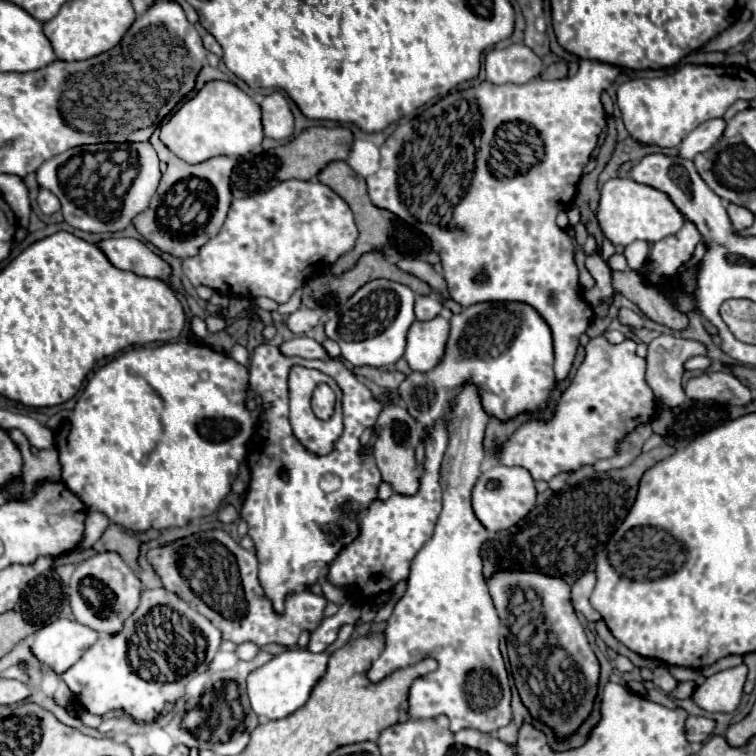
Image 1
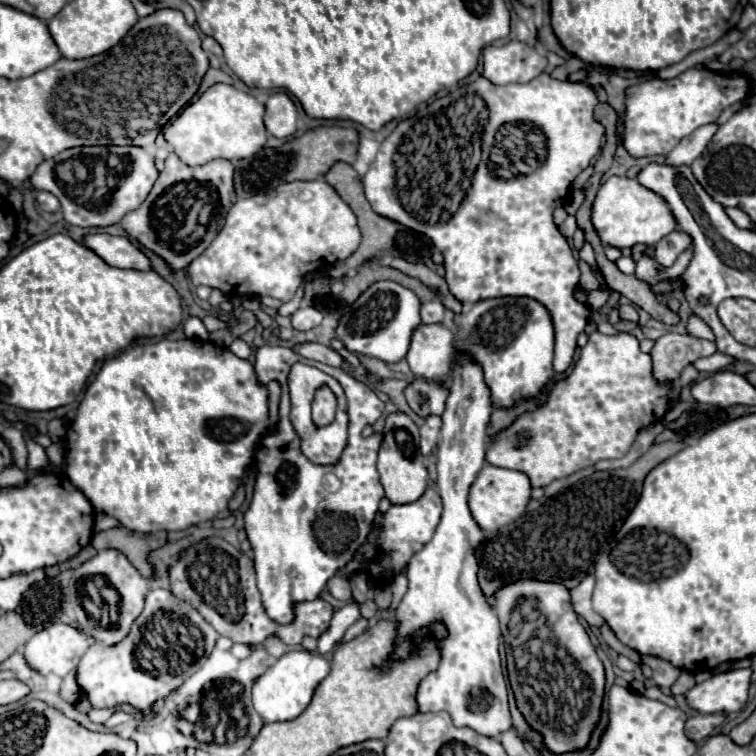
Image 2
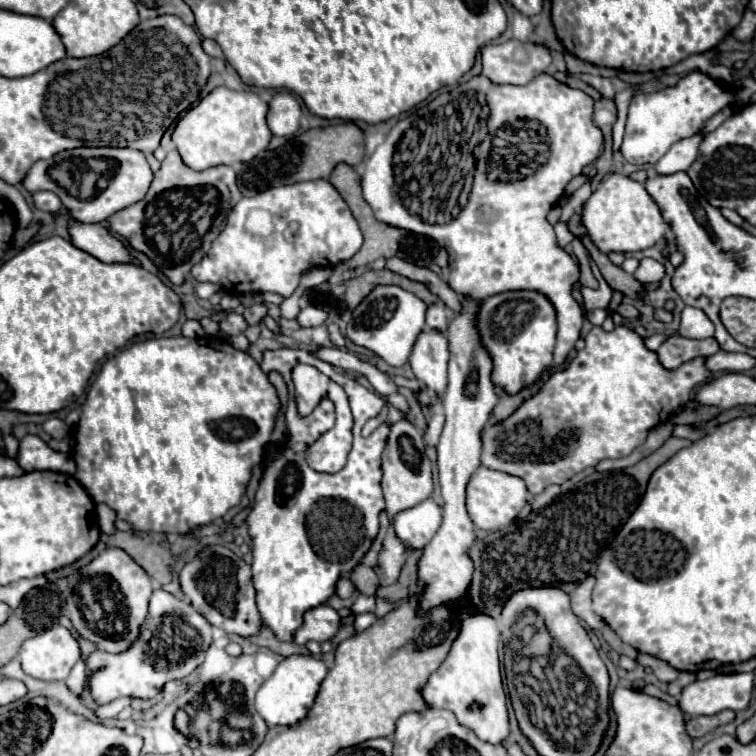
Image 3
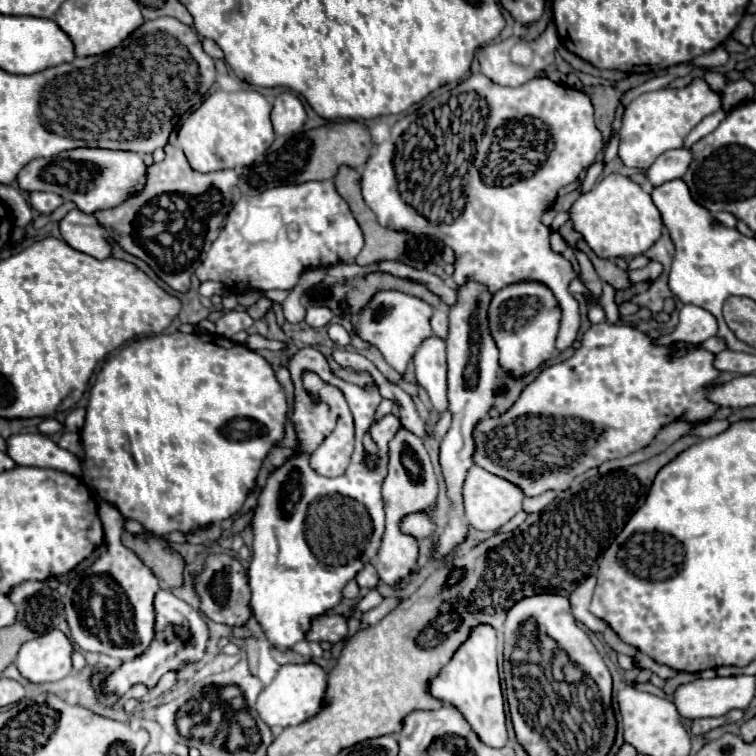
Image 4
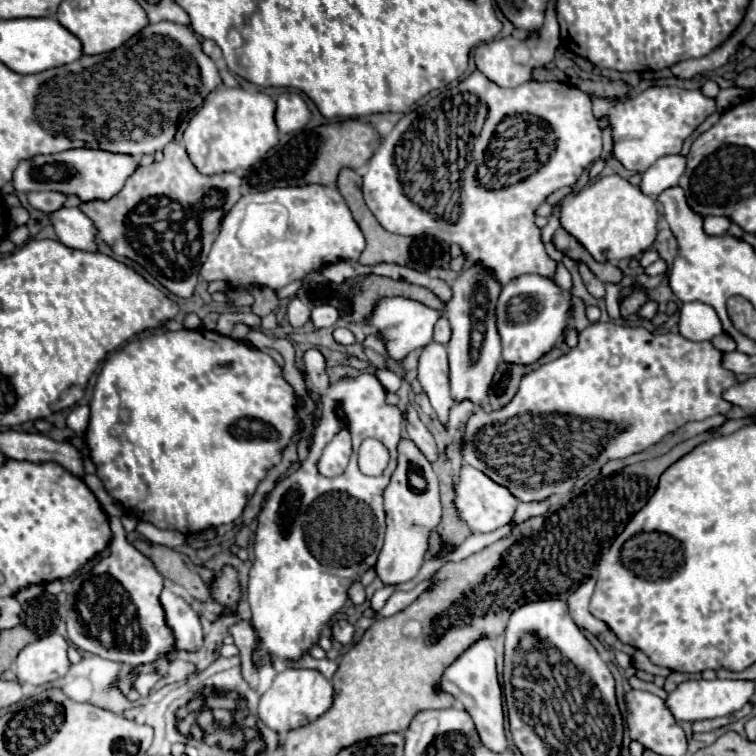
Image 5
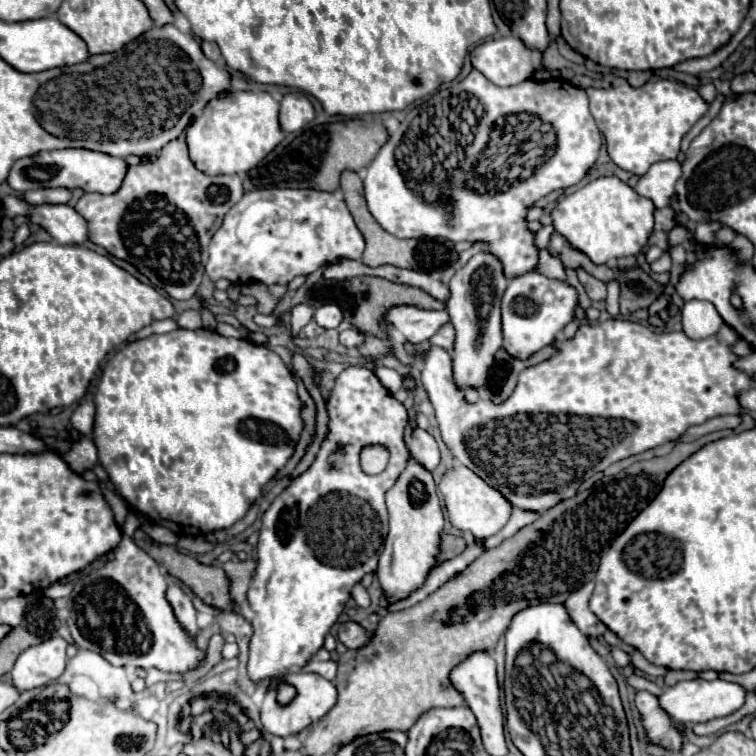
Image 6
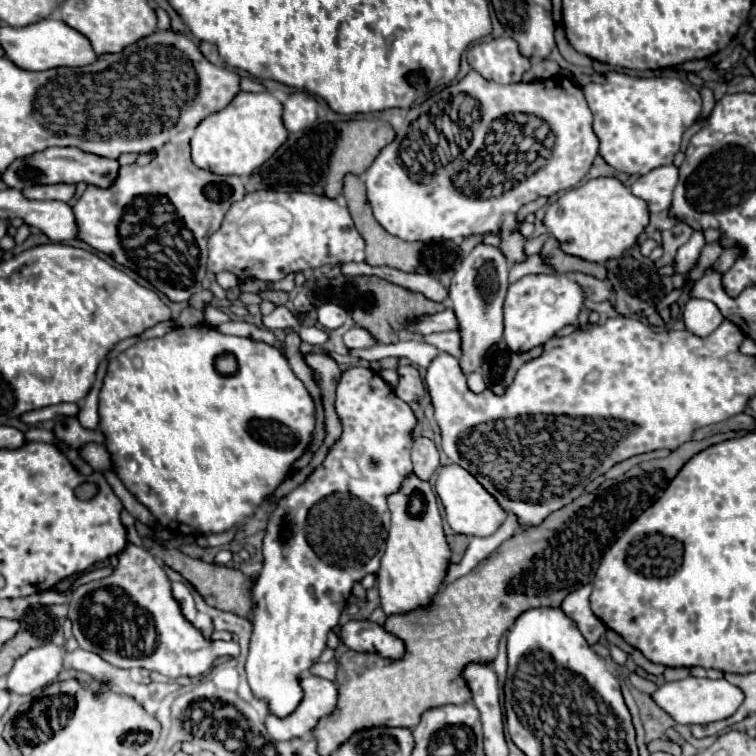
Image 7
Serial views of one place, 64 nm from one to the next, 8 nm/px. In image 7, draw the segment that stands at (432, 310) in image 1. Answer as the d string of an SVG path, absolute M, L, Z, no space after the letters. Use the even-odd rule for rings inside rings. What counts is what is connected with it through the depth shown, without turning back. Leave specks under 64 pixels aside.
M456 330L452 332L438 332L424 336L424 340L432 346L436 346L440 352L448 352L452 356L460 356L460 334Z

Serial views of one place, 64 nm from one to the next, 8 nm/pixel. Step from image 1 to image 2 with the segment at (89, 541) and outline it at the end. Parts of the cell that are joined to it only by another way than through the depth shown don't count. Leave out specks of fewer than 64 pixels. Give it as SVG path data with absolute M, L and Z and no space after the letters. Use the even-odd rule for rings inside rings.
M96 512L92 534L98 534L98 532L102 532L102 530L110 530L110 528L114 528L114 526L120 526L120 522L118 522L116 518L110 518L110 516L104 514L104 512Z

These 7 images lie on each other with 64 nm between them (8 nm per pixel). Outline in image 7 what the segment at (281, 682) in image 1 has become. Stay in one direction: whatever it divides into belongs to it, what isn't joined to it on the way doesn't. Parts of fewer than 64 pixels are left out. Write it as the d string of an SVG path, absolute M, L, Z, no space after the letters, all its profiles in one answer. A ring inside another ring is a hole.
M308 674L300 678L300 686L304 688L304 700L292 716L280 720L270 712L266 714L266 730L274 740L290 740L308 734L322 716L328 716L336 708L338 692L334 682Z

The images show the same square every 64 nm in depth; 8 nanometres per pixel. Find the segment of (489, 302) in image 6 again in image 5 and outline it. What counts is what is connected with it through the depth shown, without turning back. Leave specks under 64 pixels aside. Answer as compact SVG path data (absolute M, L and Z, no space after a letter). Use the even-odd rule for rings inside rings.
M472 266L464 270L456 284L452 286L454 296L446 304L446 318L450 320L452 338L448 342L448 362L450 362L450 392L454 402L470 400L474 406L484 408L488 398L488 388L492 386L492 376L496 374L496 364L500 364L500 336L496 332L494 306L502 286L494 276L480 268Z

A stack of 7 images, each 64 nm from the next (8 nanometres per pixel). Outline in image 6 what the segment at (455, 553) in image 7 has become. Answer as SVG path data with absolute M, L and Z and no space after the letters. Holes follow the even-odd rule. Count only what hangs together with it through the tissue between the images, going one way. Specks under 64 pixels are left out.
M442 534L440 536L440 560L450 560L458 554L462 554L466 548L466 540L458 538L458 536L450 536L450 534Z

